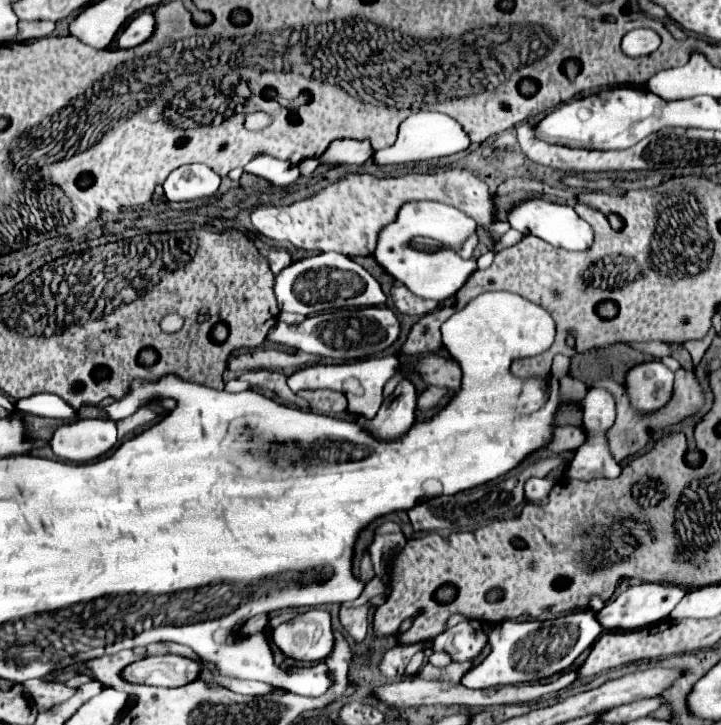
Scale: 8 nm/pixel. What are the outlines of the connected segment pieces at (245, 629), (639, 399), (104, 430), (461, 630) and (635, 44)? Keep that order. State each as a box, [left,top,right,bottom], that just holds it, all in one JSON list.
[[239,614,267,638],[627,360,673,410],[49,420,117,462],[433,622,487,662],[623,28,661,58]]

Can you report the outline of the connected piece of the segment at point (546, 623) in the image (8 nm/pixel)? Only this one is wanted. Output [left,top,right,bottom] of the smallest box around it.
[461,610,605,688]

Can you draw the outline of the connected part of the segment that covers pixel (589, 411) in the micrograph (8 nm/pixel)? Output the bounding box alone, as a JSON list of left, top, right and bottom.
[567,388,621,480]

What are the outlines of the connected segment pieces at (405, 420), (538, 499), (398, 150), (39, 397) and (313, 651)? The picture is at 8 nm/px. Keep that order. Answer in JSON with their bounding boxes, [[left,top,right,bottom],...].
[[361,380,417,440],[525,478,557,506],[375,112,471,166],[15,394,75,420],[273,608,331,662]]

